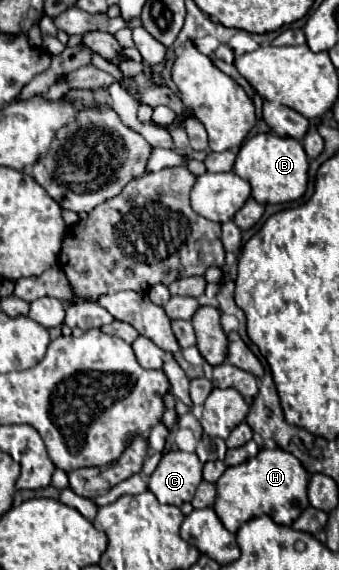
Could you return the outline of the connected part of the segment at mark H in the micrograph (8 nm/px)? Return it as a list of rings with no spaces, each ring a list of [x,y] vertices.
[[[261,449],[257,457],[225,469],[215,483],[217,501],[213,509],[231,533],[237,533],[245,521],[261,515],[269,515],[279,525],[291,525],[309,507],[307,483],[309,473],[303,469],[299,459],[295,459],[295,455],[283,449]]]

